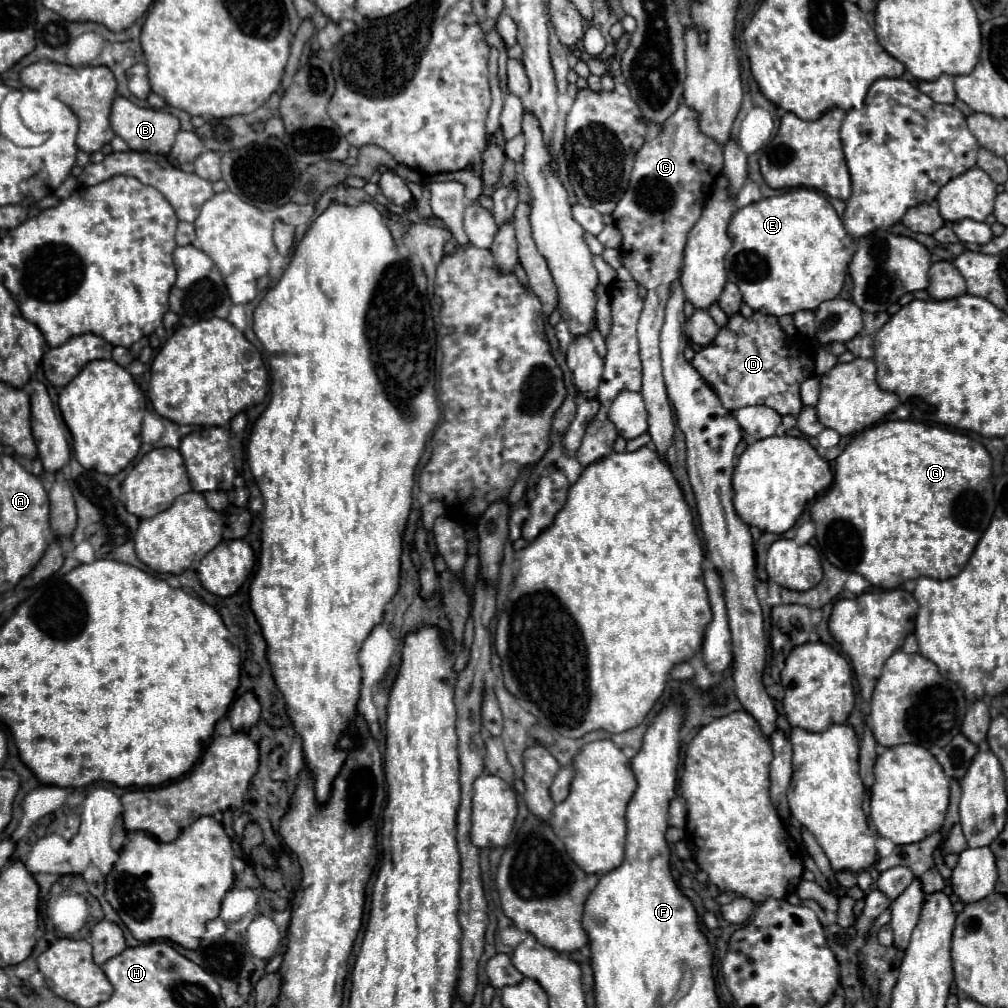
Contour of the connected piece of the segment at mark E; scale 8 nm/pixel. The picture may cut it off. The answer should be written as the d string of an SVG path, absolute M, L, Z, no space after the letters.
M790 189L782 195L762 199L738 209L730 221L728 233L732 237L732 249L726 253L728 281L736 283L744 301L766 315L794 315L796 311L814 311L818 303L836 299L846 279L846 267L856 251L852 237L846 233L840 217L828 199L814 189Z

